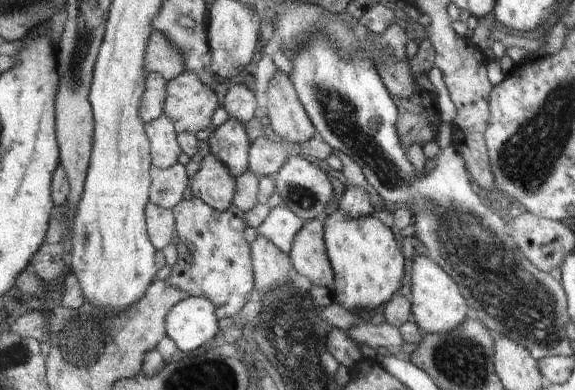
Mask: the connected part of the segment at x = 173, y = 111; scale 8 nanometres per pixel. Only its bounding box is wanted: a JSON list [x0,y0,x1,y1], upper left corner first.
[163,69,220,135]

